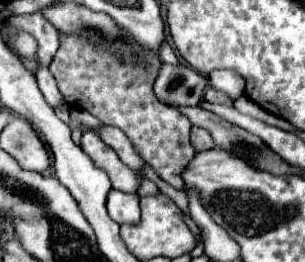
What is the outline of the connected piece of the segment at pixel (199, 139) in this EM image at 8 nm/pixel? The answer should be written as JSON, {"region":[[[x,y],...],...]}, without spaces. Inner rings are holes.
{"region":[[[197,126],[191,130],[191,142],[193,142],[193,148],[195,148],[197,152],[203,152],[203,150],[209,150],[209,148],[215,146],[211,134],[205,132],[203,128],[197,128]]]}

